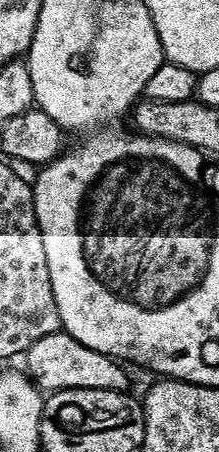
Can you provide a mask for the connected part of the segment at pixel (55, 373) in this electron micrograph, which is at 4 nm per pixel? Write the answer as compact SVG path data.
M62 329L57 333L49 333L49 337L41 337L41 341L33 341L33 345L29 345L25 353L26 359L25 374L43 393L61 389L127 391L129 387L126 371L128 368L120 360L105 353L97 353L97 349L89 349L89 345L81 345L81 341L77 341Z

